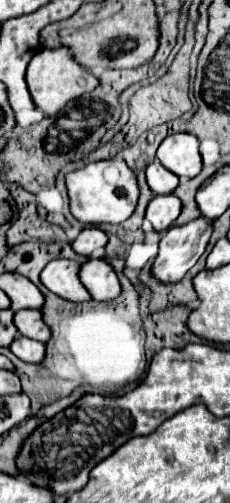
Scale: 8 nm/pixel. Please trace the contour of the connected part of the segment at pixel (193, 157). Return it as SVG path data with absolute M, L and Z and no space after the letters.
M192 133L168 135L158 147L160 163L178 177L196 177L202 171L200 141Z

